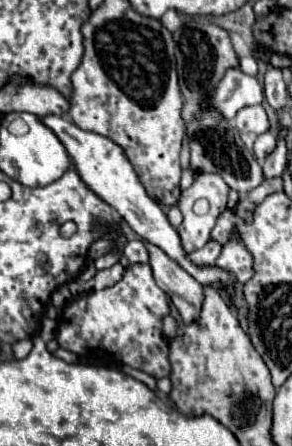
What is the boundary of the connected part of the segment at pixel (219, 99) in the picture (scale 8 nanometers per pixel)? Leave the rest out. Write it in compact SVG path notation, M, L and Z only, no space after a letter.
M229 69L211 95L211 105L233 119L241 107L259 105L263 101L263 87L257 77L245 75L241 69Z

